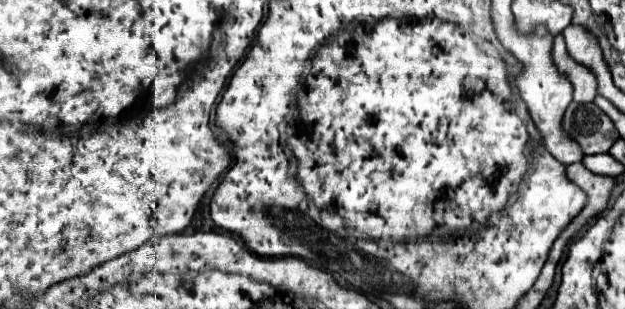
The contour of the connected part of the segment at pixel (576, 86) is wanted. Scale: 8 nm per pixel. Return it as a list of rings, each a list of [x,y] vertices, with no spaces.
[[[562,35],[554,37],[552,61],[558,67],[558,71],[572,83],[572,89],[574,89],[572,101],[574,103],[590,103],[598,95],[594,89],[594,77],[590,77],[590,73],[586,73],[586,69],[582,69],[582,65],[578,65],[576,61],[570,61],[570,57],[566,57],[566,45],[562,41]]]

